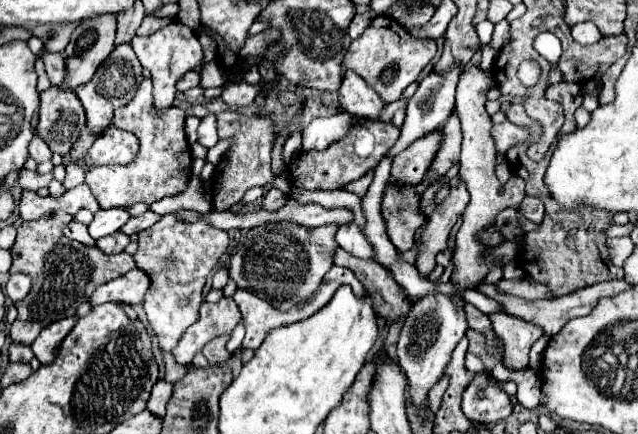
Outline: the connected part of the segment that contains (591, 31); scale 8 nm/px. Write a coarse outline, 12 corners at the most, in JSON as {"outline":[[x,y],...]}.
{"outline":[[583,22],[573,26],[577,42],[597,42],[601,32],[595,24]]}

